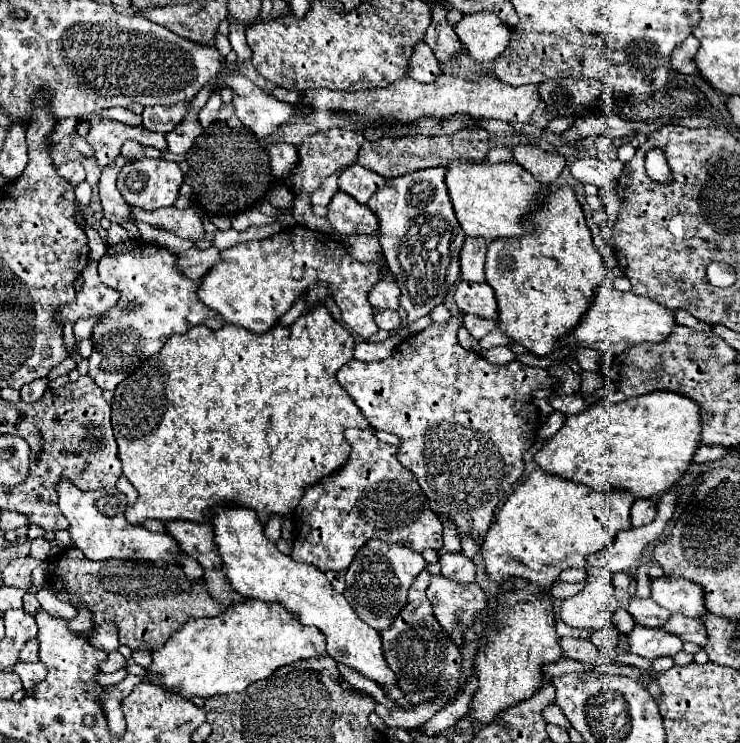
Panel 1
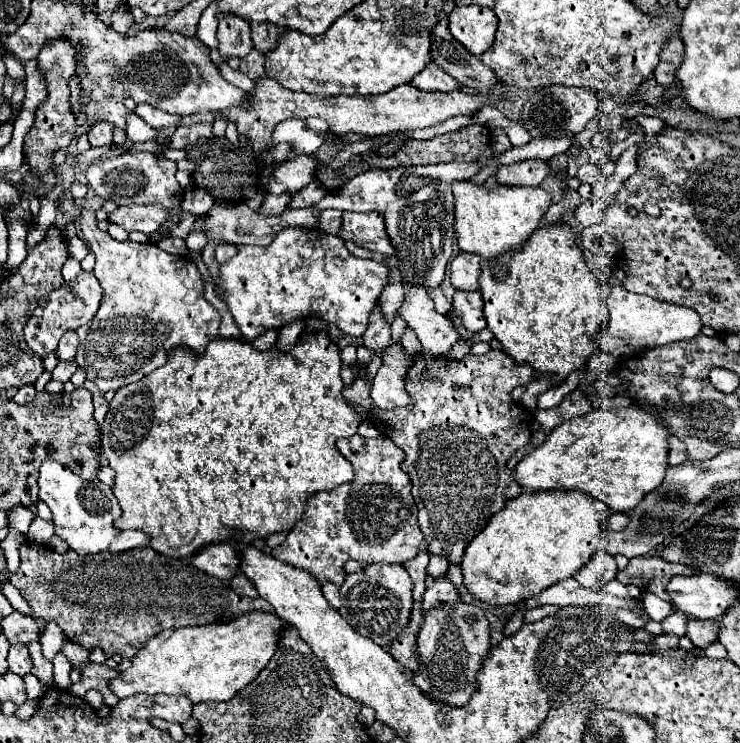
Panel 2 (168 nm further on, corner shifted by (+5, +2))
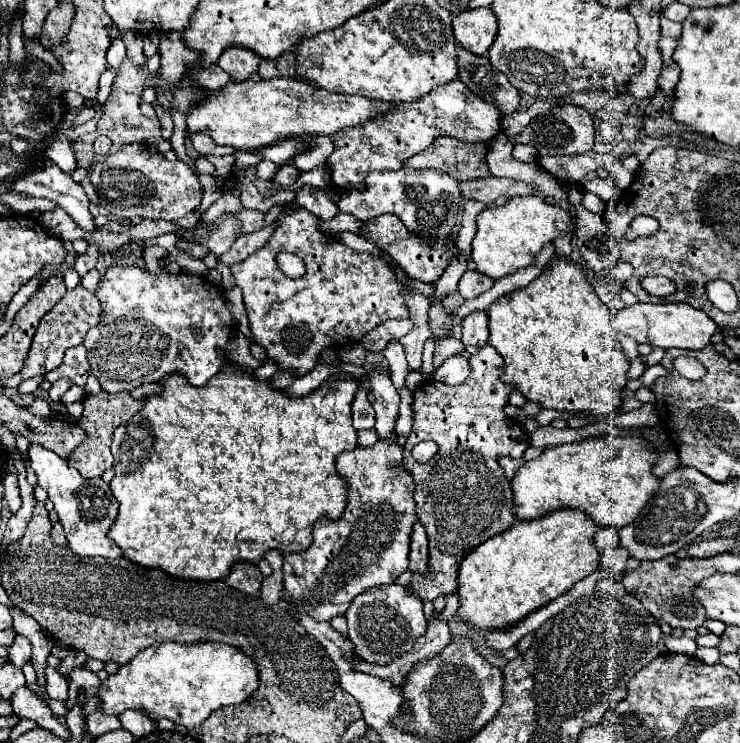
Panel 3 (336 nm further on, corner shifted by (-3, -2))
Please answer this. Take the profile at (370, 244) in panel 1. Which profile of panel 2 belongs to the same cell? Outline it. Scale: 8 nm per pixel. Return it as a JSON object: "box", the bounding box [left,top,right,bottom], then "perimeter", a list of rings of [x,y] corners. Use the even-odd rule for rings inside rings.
{"box":[381,269,403,323],"perimeter":[[[391,269],[391,285],[385,289],[385,293],[381,295],[381,315],[387,319],[387,323],[393,323],[397,309],[403,303],[403,287],[401,287],[401,273],[397,269]]]}

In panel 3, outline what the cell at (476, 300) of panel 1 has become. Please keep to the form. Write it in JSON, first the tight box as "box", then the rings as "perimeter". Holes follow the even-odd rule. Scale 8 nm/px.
{"box":[461,311,489,347],"perimeter":[[[485,311],[469,313],[463,319],[461,329],[463,329],[463,337],[461,337],[463,343],[483,347],[489,339],[489,317],[487,317],[487,313]]]}

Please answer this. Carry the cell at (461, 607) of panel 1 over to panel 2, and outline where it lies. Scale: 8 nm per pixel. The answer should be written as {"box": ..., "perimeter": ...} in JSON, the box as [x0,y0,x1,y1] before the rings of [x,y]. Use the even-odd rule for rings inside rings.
{"box":[413,603,489,707],"perimeter":[[[445,603],[429,611],[417,635],[419,671],[413,673],[413,683],[433,701],[451,707],[469,703],[477,687],[477,671],[489,655],[489,621],[479,603]]]}

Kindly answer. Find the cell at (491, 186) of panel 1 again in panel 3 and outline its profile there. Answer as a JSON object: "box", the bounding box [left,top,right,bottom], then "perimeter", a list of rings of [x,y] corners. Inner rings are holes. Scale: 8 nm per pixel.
{"box":[473,197,569,279],"perimeter":[[[513,197],[509,203],[487,209],[477,215],[477,235],[473,239],[473,263],[477,271],[499,279],[517,269],[523,269],[533,263],[535,255],[541,251],[543,243],[553,241],[557,235],[569,231],[569,213],[559,205],[545,203],[543,197]]]}

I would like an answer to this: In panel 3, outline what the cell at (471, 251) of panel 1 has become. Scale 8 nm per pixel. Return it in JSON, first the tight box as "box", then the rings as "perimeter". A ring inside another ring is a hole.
{"box":[459,269,493,299],"perimeter":[[[469,269],[463,273],[461,281],[459,281],[459,293],[463,299],[473,299],[477,295],[481,295],[483,291],[493,287],[493,279],[479,273],[477,269]]]}

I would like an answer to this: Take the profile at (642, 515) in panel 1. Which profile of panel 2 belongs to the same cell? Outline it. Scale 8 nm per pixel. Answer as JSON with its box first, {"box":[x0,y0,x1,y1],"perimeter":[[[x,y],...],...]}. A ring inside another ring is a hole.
{"box":[605,513,629,531],"perimeter":[[[613,513],[613,515],[607,519],[605,529],[609,529],[609,531],[623,531],[623,527],[627,527],[627,523],[629,523],[629,517],[627,517],[627,515],[623,515],[623,513]]]}

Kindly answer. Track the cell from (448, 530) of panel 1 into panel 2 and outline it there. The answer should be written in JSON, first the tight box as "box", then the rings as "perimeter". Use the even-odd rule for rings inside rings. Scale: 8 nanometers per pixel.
{"box":[427,555,449,579],"perimeter":[[[431,555],[431,561],[427,565],[427,575],[431,579],[437,579],[437,577],[443,577],[449,569],[449,561],[445,557],[439,557],[439,555]]]}

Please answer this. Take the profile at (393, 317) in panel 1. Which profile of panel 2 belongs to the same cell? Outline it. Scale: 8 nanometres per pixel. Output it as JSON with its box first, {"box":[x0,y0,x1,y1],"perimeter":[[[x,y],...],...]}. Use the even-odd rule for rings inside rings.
{"box":[371,347,409,409],"perimeter":[[[389,347],[383,353],[383,365],[371,385],[371,399],[375,407],[393,409],[409,405],[409,395],[403,383],[403,375],[407,373],[407,369],[409,361],[403,347]]]}

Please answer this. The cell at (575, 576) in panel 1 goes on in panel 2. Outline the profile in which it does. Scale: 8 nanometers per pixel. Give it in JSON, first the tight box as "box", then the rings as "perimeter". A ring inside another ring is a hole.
{"box":[525,577,597,609],"perimeter":[[[573,577],[571,579],[563,579],[559,583],[555,583],[553,587],[547,587],[545,591],[541,591],[539,595],[531,597],[525,601],[527,609],[537,607],[537,605],[591,605],[597,603],[597,593],[593,589],[585,589],[581,587]]]}

